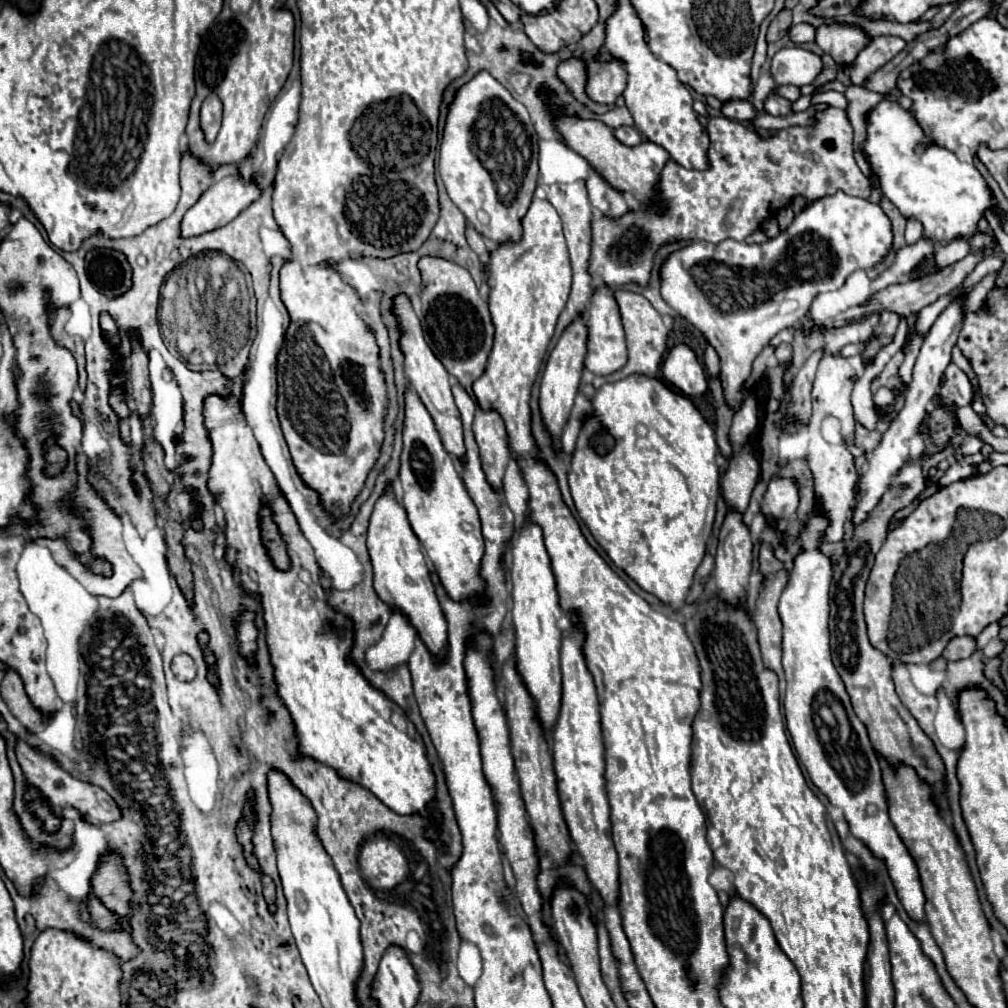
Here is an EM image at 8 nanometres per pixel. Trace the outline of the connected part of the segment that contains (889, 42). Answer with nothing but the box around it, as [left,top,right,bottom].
[849,36,905,86]

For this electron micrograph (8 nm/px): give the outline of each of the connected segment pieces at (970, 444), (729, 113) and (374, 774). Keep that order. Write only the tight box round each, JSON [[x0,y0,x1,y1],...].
[[953,436,983,460],[721,102,757,122],[205,396,435,816]]

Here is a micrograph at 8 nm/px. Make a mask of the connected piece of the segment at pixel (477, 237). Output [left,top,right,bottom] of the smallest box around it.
[465,224,487,256]

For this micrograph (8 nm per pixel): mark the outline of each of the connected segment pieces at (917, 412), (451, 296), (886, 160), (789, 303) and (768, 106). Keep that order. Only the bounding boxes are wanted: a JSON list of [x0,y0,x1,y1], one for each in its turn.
[[853,294,965,524],[417,256,495,398],[861,100,997,250],[659,192,893,412],[765,94,793,116]]

